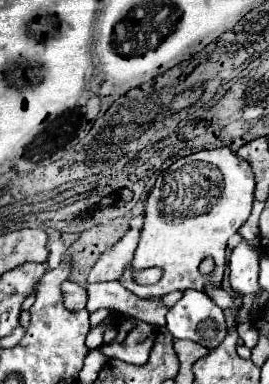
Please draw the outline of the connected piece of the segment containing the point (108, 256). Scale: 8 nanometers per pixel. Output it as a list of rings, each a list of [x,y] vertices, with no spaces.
[[[130,229],[118,243],[114,243],[92,267],[86,283],[108,283],[120,279],[122,271],[130,265],[136,245],[138,245],[140,233],[136,229]]]

